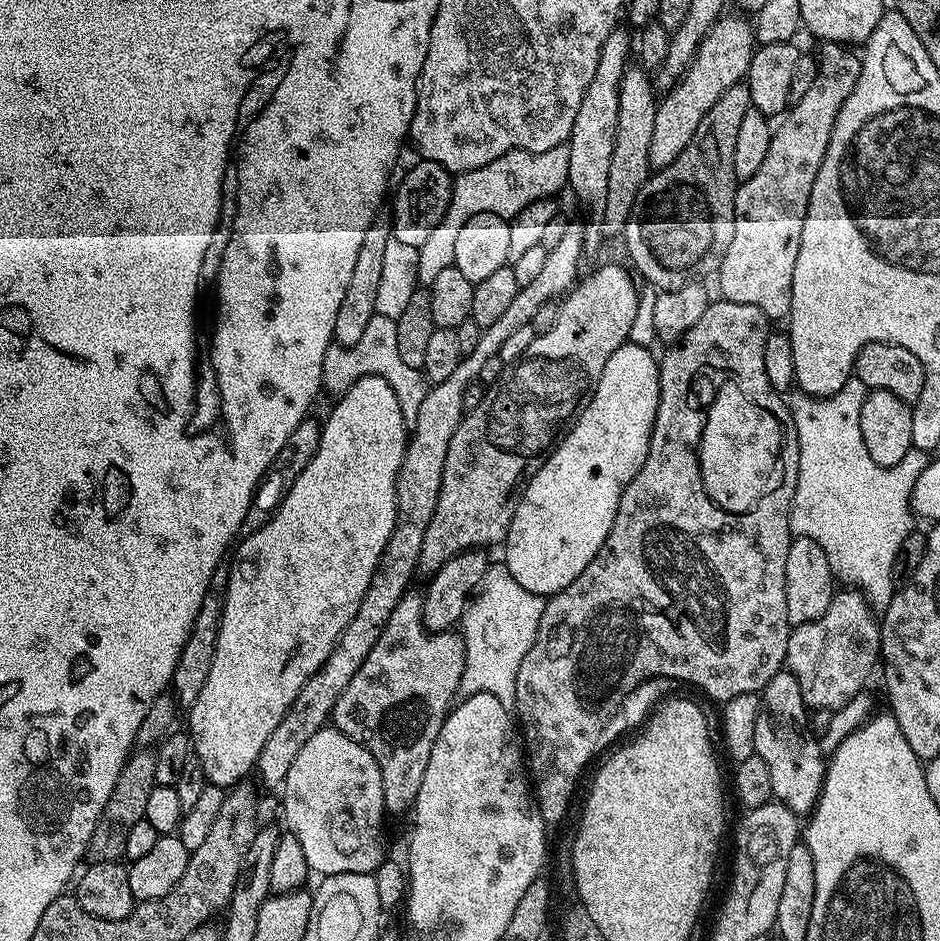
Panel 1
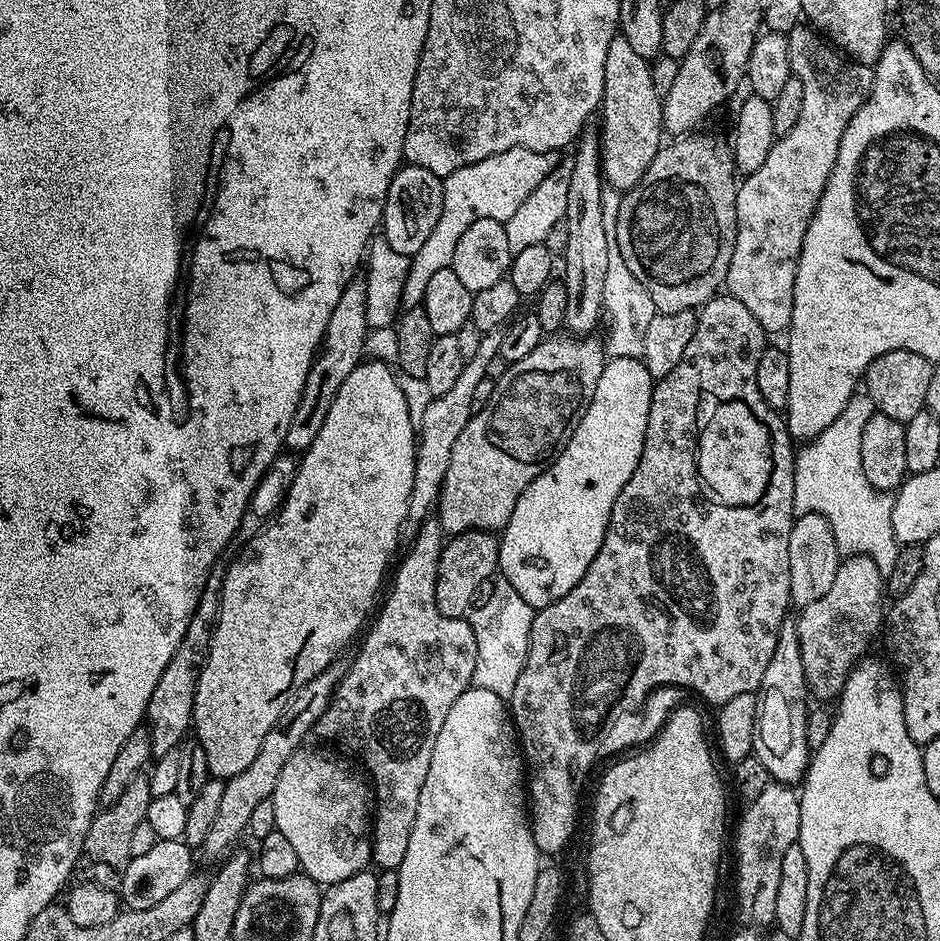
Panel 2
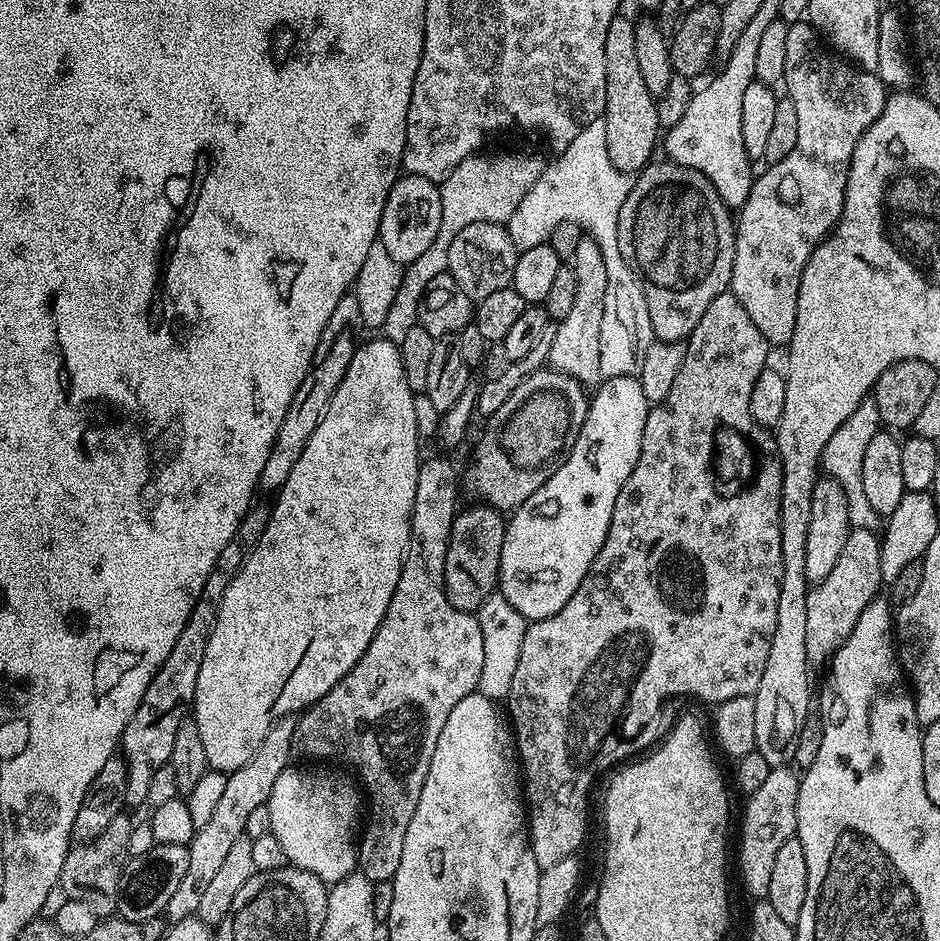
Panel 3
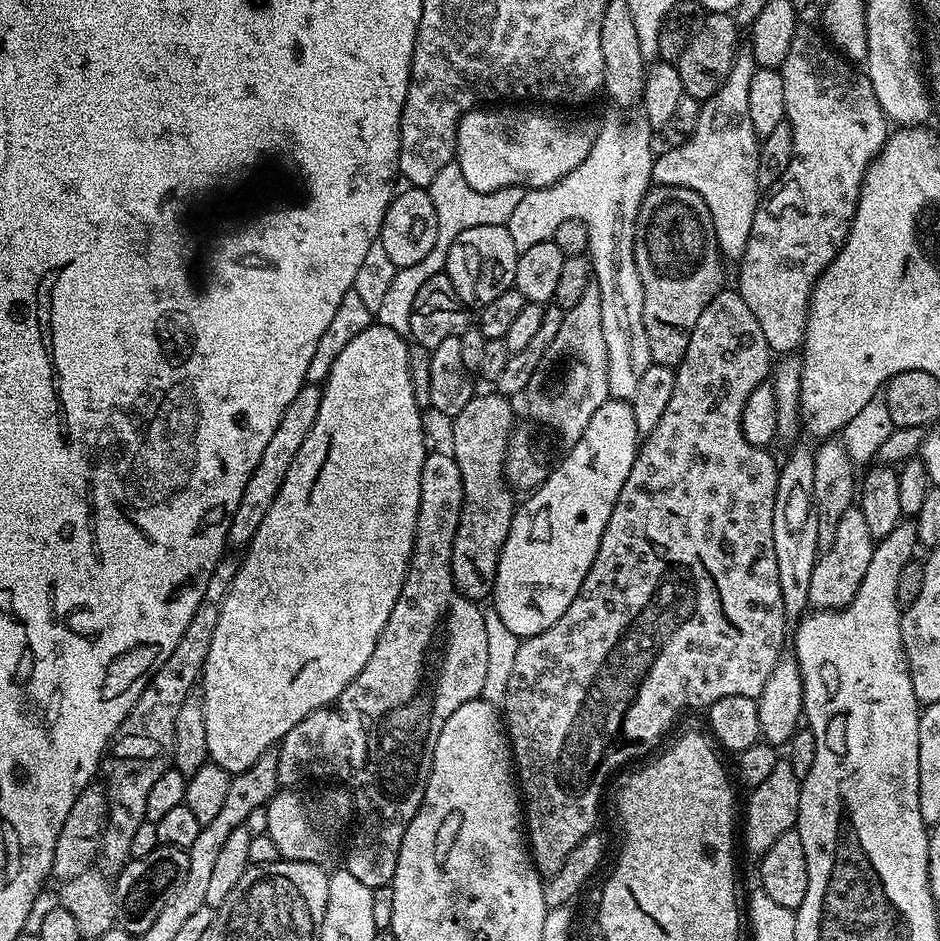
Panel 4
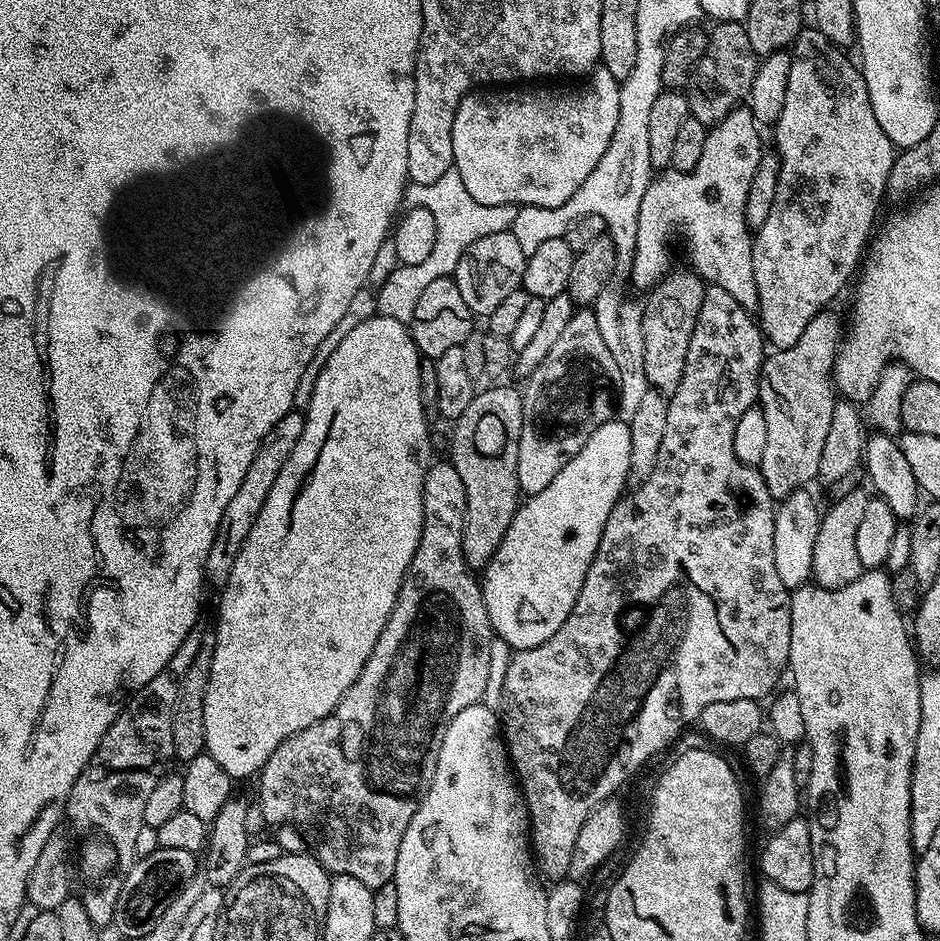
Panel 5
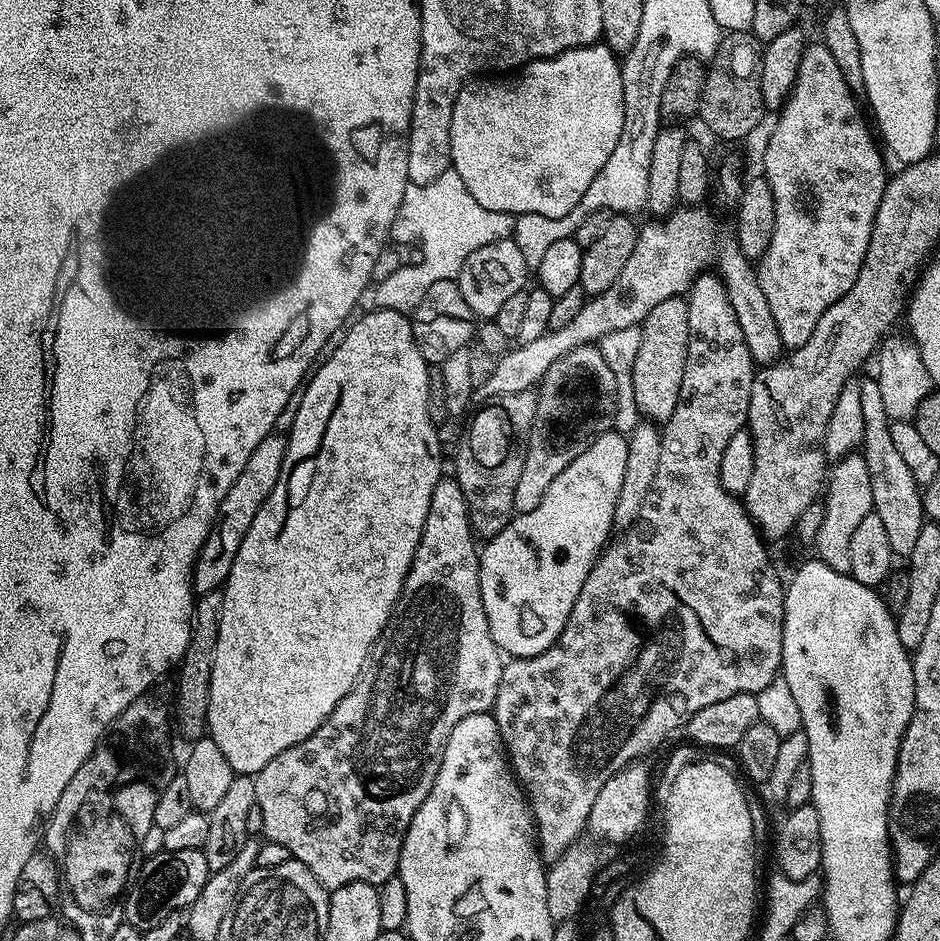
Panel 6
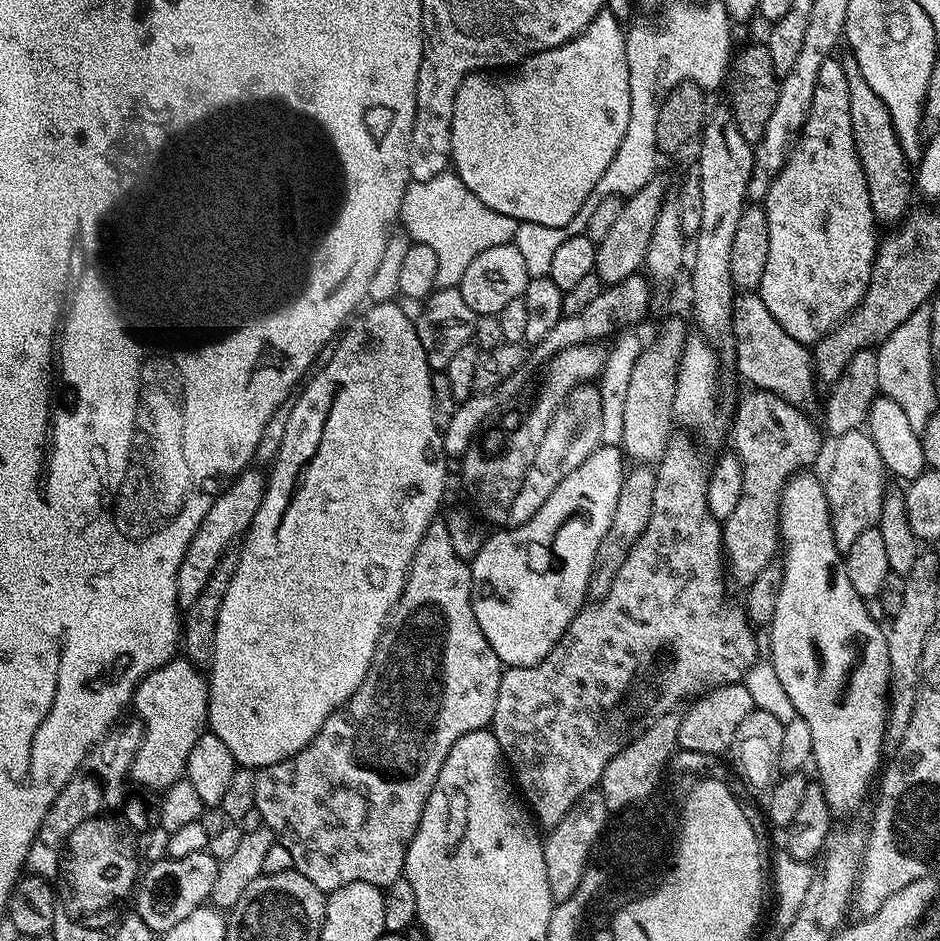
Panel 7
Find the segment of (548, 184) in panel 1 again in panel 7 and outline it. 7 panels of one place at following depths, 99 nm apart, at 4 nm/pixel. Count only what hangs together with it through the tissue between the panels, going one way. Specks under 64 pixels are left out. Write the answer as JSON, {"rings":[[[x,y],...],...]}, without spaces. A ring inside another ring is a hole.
{"rings":[[[449,170],[426,182],[412,180],[409,183],[406,194],[402,198],[399,223],[404,224],[403,231],[407,233],[411,243],[430,246],[436,253],[435,287],[455,288],[459,285],[462,274],[466,274],[466,266],[470,266],[470,262],[474,262],[474,258],[478,258],[478,254],[482,254],[482,250],[490,250],[490,246],[502,246],[515,241],[518,222],[514,218],[510,218],[510,214],[498,214],[498,210],[490,210],[490,206],[486,206],[486,202],[482,202],[482,198],[478,198],[478,194],[470,191],[466,182],[462,182],[462,178],[457,176],[455,171]]]}

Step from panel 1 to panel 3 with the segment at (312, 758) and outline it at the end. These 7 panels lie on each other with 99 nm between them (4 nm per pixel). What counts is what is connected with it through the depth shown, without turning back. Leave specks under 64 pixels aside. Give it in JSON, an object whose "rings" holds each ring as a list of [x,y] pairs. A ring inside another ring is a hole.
{"rings":[[[289,766],[286,770],[282,770],[282,774],[274,782],[274,790],[270,790],[270,798],[267,806],[270,810],[270,826],[272,827],[271,834],[274,838],[278,838],[278,842],[282,846],[282,851],[286,853],[288,864],[293,868],[301,868],[310,874],[314,874],[322,883],[329,886],[337,884],[342,878],[346,878],[351,872],[357,871],[358,868],[358,824],[356,828],[356,819],[360,816],[360,800],[362,804],[362,796],[356,793],[357,785],[347,780],[344,776],[339,776],[336,772],[327,772],[327,767],[316,766],[320,768],[296,768]]]}

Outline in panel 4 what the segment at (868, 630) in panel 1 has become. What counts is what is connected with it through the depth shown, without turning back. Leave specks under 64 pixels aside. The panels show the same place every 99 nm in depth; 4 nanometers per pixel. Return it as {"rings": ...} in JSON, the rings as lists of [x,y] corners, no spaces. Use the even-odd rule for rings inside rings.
{"rings":[[[858,506],[850,507],[842,518],[838,518],[838,526],[834,532],[834,542],[823,549],[816,557],[814,574],[810,574],[810,605],[816,610],[839,610],[845,608],[858,594],[858,586],[862,586],[862,578],[866,578],[866,566],[870,566],[874,541],[870,534],[870,526],[866,526],[866,518]]]}

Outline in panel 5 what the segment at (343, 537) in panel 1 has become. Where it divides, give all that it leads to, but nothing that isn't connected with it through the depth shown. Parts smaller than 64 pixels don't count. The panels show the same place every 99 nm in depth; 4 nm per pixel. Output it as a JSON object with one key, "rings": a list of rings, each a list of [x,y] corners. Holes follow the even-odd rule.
{"rings":[[[379,314],[355,327],[339,343],[338,350],[330,356],[314,384],[313,397],[310,398],[304,415],[302,438],[298,438],[294,454],[286,458],[282,474],[278,474],[274,486],[270,486],[266,506],[262,506],[254,526],[250,526],[250,534],[246,534],[246,542],[242,542],[238,550],[234,570],[230,570],[230,578],[221,591],[224,593],[220,596],[220,617],[216,620],[214,658],[204,695],[206,755],[214,758],[214,762],[218,762],[218,766],[222,766],[222,770],[226,770],[226,774],[230,774],[233,781],[240,782],[247,776],[255,777],[263,768],[266,758],[270,758],[270,754],[274,754],[274,750],[278,750],[278,746],[282,746],[282,742],[286,742],[290,734],[298,734],[298,730],[306,730],[306,726],[314,726],[314,722],[332,713],[346,690],[350,690],[352,683],[362,674],[374,650],[374,642],[378,642],[378,634],[382,634],[394,610],[398,590],[414,558],[414,550],[418,550],[418,542],[422,538],[424,483],[428,465],[434,460],[432,440],[428,437],[430,420],[424,415],[420,393],[421,359],[420,351],[412,340],[409,325]]]}

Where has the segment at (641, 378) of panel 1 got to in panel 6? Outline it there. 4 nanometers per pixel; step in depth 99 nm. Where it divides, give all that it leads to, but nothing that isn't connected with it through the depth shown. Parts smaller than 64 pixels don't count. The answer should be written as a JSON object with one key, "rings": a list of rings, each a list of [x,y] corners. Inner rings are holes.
{"rings":[[[615,430],[602,433],[578,454],[578,458],[574,458],[574,462],[570,462],[570,466],[566,466],[566,470],[562,470],[562,474],[558,474],[558,478],[554,478],[554,482],[550,482],[546,498],[542,498],[537,508],[513,515],[512,521],[498,535],[491,537],[485,548],[483,545],[479,549],[482,606],[486,610],[490,634],[501,653],[512,658],[542,654],[542,650],[550,647],[562,634],[570,610],[574,610],[574,602],[578,602],[586,574],[590,574],[597,556],[613,535],[614,506],[626,474],[627,449],[627,435]]]}

